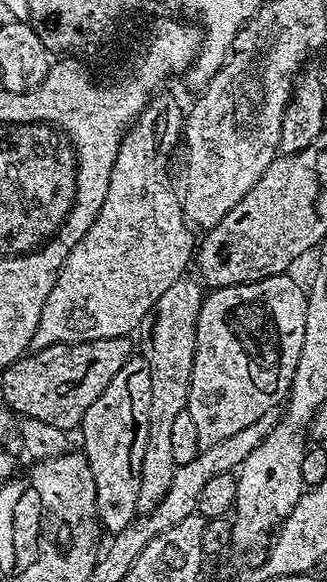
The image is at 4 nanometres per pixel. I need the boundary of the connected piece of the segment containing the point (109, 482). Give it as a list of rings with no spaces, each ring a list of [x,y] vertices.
[[[133,355],[110,379],[110,387],[94,399],[82,422],[84,445],[90,471],[94,471],[96,506],[105,534],[126,531],[138,514],[138,483],[142,475],[142,454],[146,451],[146,427],[150,419],[150,367],[143,355]]]

